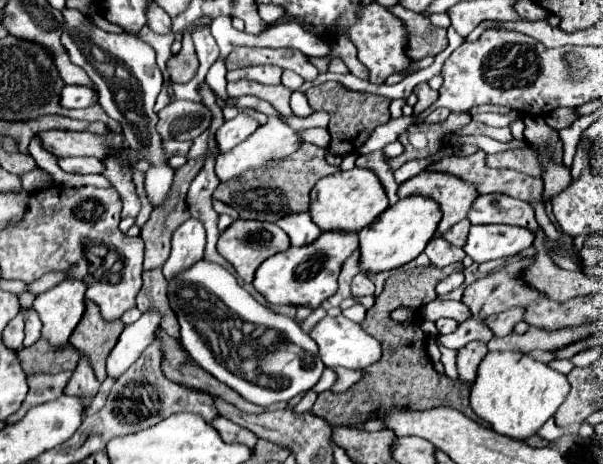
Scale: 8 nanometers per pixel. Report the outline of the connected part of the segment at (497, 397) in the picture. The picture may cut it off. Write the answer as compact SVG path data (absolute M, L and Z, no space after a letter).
M489 351L479 365L469 401L475 415L491 423L493 431L513 439L527 439L529 435L535 435L551 415L555 415L567 393L567 377L549 365L535 361L527 353Z

